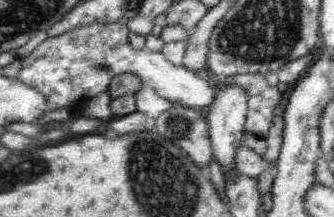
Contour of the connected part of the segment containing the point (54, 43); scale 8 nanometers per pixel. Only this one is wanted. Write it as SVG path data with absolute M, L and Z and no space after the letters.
M128 23L94 24L76 28L66 35L48 37L31 54L22 59L22 70L16 79L40 89L48 95L50 108L60 110L80 101L108 92L118 75L138 73L144 83L156 88L158 94L174 104L193 107L209 113L215 108L218 87L209 74L199 74L188 67L174 64L161 52L145 47L142 50L130 44Z

